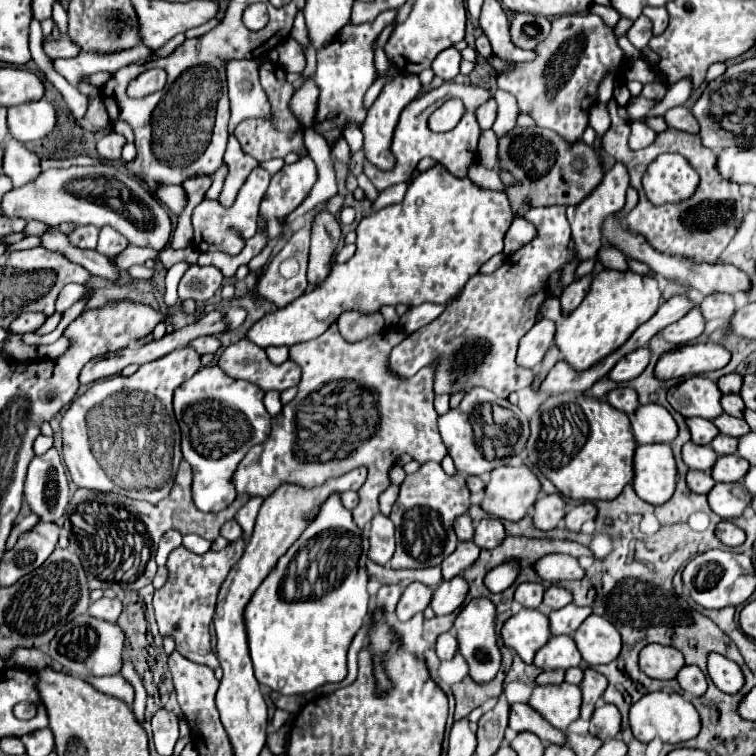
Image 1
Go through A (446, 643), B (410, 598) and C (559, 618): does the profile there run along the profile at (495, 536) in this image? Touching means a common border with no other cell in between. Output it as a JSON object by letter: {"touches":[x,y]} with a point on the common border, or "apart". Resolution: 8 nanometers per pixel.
{"A":"apart","B":"apart","C":"apart"}

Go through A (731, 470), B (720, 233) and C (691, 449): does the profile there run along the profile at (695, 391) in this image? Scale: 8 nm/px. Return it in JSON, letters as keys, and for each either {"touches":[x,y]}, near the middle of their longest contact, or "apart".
{"A":"apart","B":"apart","C":"apart"}

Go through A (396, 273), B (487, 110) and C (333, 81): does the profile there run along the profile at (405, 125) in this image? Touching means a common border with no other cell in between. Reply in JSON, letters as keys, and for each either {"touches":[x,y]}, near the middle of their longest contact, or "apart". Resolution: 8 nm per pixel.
{"A":{"touches":[450,171]},"B":{"touches":[476,112]},"C":"apart"}

